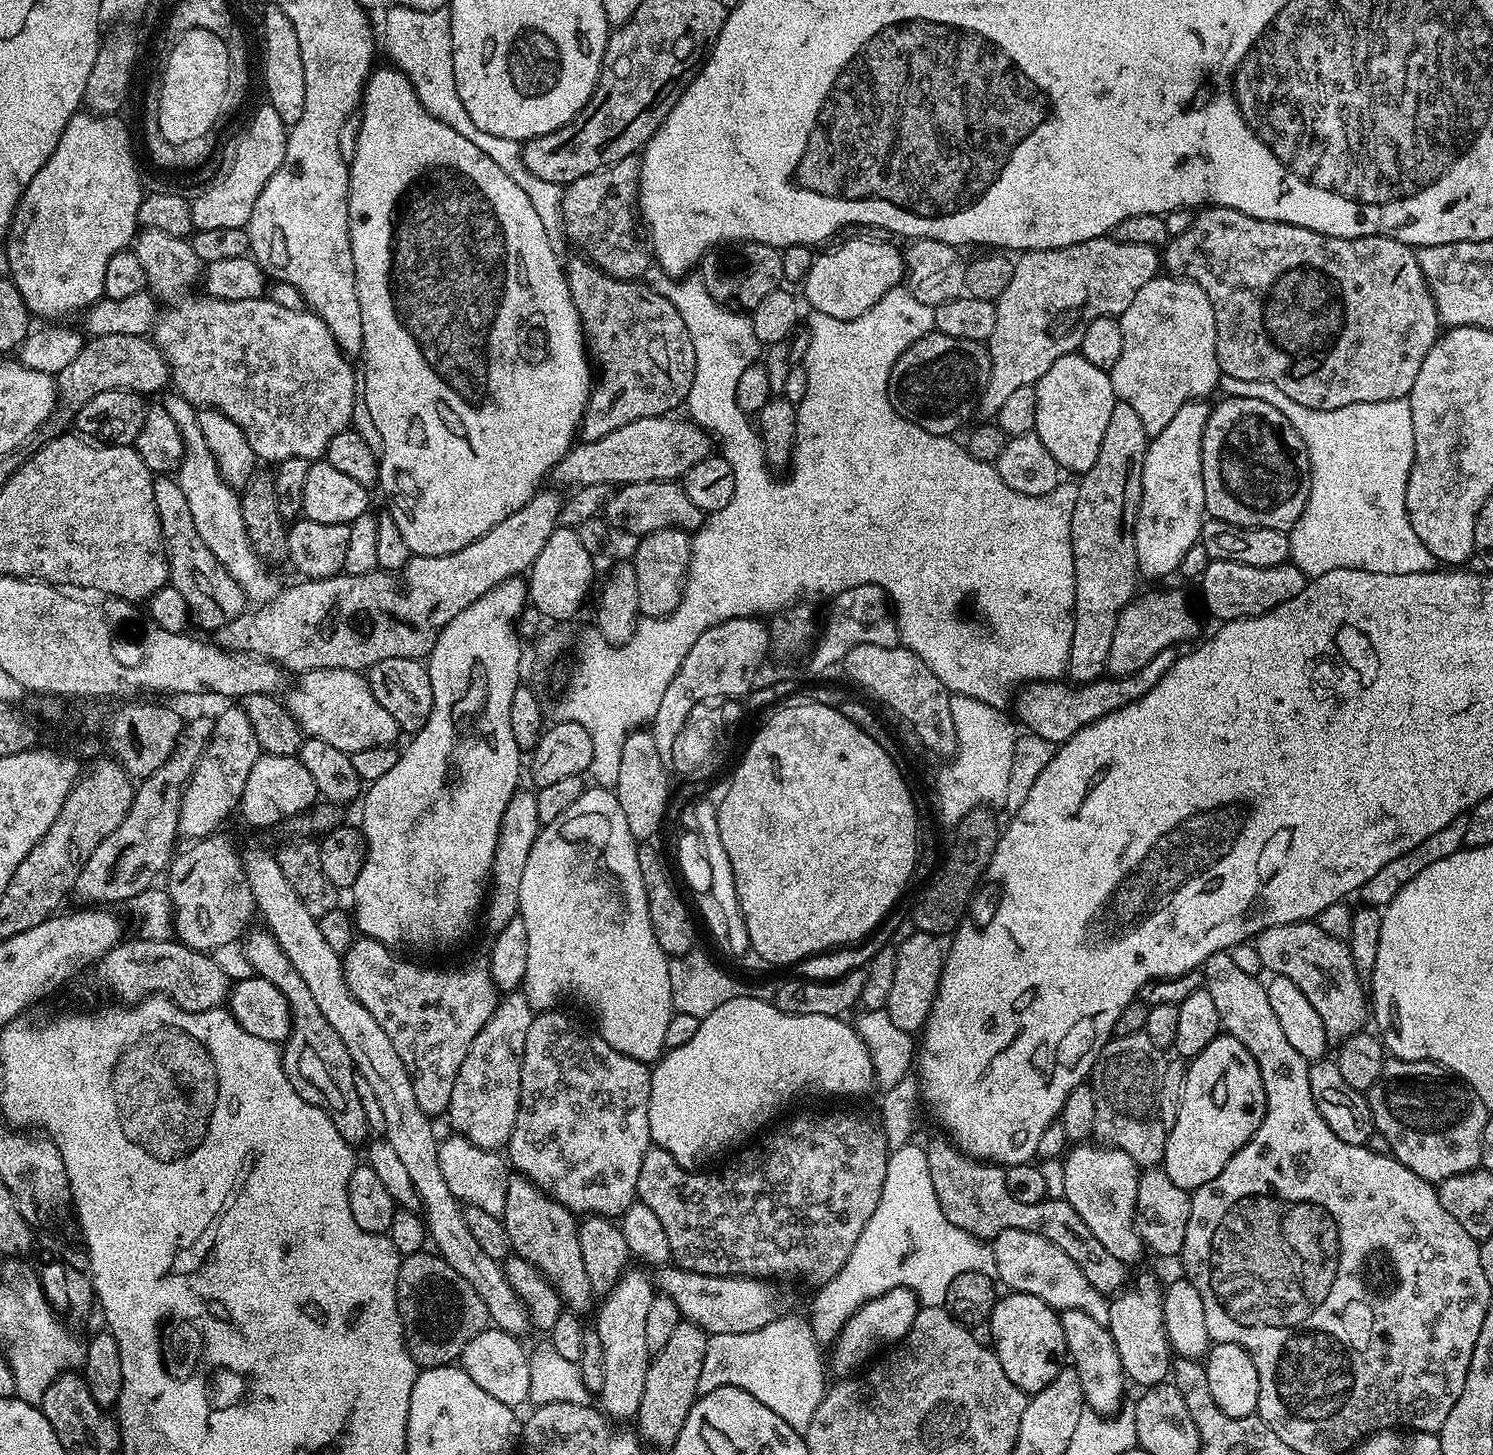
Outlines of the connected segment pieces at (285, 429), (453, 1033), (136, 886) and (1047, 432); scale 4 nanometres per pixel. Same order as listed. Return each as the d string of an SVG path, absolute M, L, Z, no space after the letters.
M143 229L135 237L134 251L138 258L138 263L142 266L142 270L146 270L146 278L148 279L148 288L157 301L164 300L168 305L159 309L156 325L152 327L150 339L152 343L158 345L160 353L166 358L168 370L170 373L171 383L176 384L175 391L181 396L185 396L197 409L213 408L222 414L226 414L226 418L230 418L230 422L235 422L242 430L242 434L246 434L246 442L250 442L250 446L254 450L254 454L261 461L272 460L271 462L279 462L286 458L306 458L309 462L321 459L327 453L330 446L330 438L334 438L334 434L349 431L352 422L352 411L354 410L354 402L358 395L358 376L352 373L349 357L341 352L336 344L334 334L330 334L330 330L322 318L317 316L311 310L299 312L298 310L286 310L286 306L278 306L278 302L261 298L258 300L239 300L238 302L230 302L229 300L219 300L207 294L199 294L195 296L192 293L192 287L197 287L198 281L202 276L202 261L198 258L198 254L194 254L191 243L185 238L170 238L170 234L162 234L160 230Z
M361 935L359 938L353 939L349 948L342 953L344 977L346 978L346 986L350 986L350 994L354 994L354 998L366 1010L370 1010L374 1022L378 1022L378 1026L382 1026L382 1030L386 1030L386 1038L390 1038L390 1042L394 1042L394 1050L398 1050L398 1058L402 1058L402 1066L406 1066L406 1074L410 1074L410 1082L414 1088L414 1098L418 1100L418 1106L430 1118L436 1118L439 1112L440 1115L447 1113L448 1103L450 1102L450 1090L454 1090L454 1078L458 1078L458 1070L462 1066L462 1062L466 1062L466 1054L470 1050L478 1030L482 1030L482 1026L486 1026L486 1022L494 1014L498 1003L498 989L494 981L492 981L491 974L488 972L487 963L464 964L461 968L423 968L422 965L415 964L412 960L403 960L400 956L403 955L397 954L388 945L377 940L371 940L369 936Z
M211 715L189 719L185 723L170 758L166 758L164 765L158 770L154 770L154 774L143 777L135 785L132 805L126 818L122 818L122 826L118 826L118 830L114 830L114 834L110 834L110 838L102 838L102 842L98 842L98 850L94 850L94 854L90 854L90 862L86 862L86 866L82 866L82 874L78 874L78 882L74 889L75 895L78 894L82 899L89 900L88 904L92 906L112 906L108 904L118 904L122 900L129 902L136 895L142 894L147 888L151 888L157 883L156 875L159 872L161 875L174 859L172 847L175 846L176 840L178 841L180 806L184 797L184 788L188 784L189 778L192 777L192 771L196 769L196 763L200 755L203 754L204 747L208 745L208 739L212 733L212 722Z
M1074 351L1058 358L1034 387L1038 394L1034 431L1042 438L1042 446L1050 450L1054 462L1058 462L1065 473L1088 472L1098 459L1098 446L1102 446L1106 425L1110 423L1110 414L1117 402L1111 375L1094 366L1094 362L1086 362L1079 351Z

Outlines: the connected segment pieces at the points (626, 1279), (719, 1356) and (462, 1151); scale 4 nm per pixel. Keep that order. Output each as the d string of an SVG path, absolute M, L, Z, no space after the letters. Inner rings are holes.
M629 1270L599 1301L594 1327L602 1338L604 1380L598 1394L598 1404L605 1416L616 1422L628 1422L635 1417L642 1402L642 1389L646 1386L646 1370L650 1353L646 1346L646 1313L654 1295L654 1284L644 1272ZM628 1420L628 1421L624 1421Z
M785 1314L779 1316L770 1326L762 1326L762 1330L750 1330L750 1334L718 1334L709 1336L706 1346L706 1358L702 1362L702 1374L698 1378L698 1393L718 1390L722 1386L738 1386L738 1390L746 1390L746 1394L754 1394L762 1406L770 1406L782 1422L791 1428L808 1429L810 1418L814 1418L814 1410L818 1410L818 1402L822 1402L826 1391L826 1360L820 1357L822 1345L814 1338L811 1319Z
M448 1134L439 1141L438 1166L442 1169L442 1178L450 1186L450 1194L461 1205L473 1204L486 1210L486 1214L503 1217L506 1210L506 1186L510 1175L509 1165L499 1151L491 1152L482 1146L474 1146L465 1136Z

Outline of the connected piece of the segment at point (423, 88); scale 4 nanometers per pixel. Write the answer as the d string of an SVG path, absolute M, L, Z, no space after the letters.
M390 8L383 13L384 16L384 36L382 32L382 44L388 47L388 56L391 63L414 86L414 94L418 94L418 102L426 106L426 110L438 122L446 122L450 130L458 130L462 138L474 142L482 154L490 154L493 162L498 162L502 170L530 198L534 210L538 214L538 219L542 221L542 226L546 226L546 238L550 246L555 249L561 247L560 243L565 243L564 219L562 218L562 198L564 188L554 182L546 182L538 178L535 174L530 174L526 170L524 161L524 149L521 141L510 138L498 138L498 134L486 134L486 130L481 130L474 126L470 119L470 114L466 114L466 106L462 106L462 98L458 98L458 86L454 86L454 50L452 49L452 13L448 8L438 10L414 10L413 8Z

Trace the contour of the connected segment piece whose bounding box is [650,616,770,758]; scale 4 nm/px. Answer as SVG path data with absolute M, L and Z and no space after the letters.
M754 616L730 618L718 626L710 626L710 630L702 633L698 642L694 642L694 646L690 646L690 654L686 654L682 666L678 666L678 674L674 674L670 686L666 686L666 694L662 694L662 702L658 702L658 714L654 714L654 718L650 722L654 746L658 746L660 756L671 757L674 742L678 738L678 734L682 734L682 726L686 726L686 718L690 718L690 710L694 710L696 704L716 702L719 696L744 698L753 690L757 683L756 671L759 670L764 655L769 655L770 652L770 628L765 621L764 624L762 621L763 619Z

